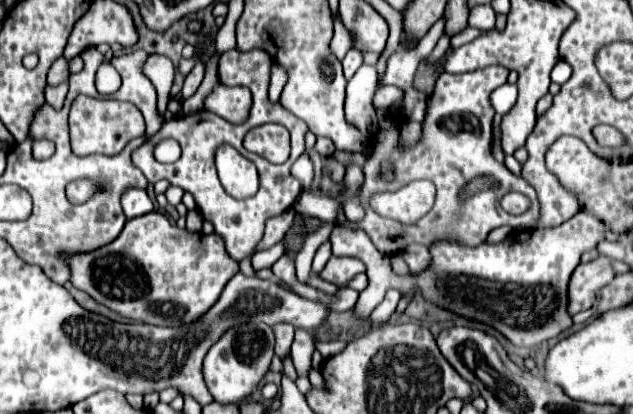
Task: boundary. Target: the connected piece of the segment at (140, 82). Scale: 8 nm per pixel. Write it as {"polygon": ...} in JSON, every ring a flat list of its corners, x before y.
{"polygon":[[143,50,129,52,123,54,119,58,111,58,113,68,121,74,123,78,123,86,119,88,119,92,115,92,109,98,115,100,125,100,135,104,147,124,147,136,151,136,153,132,157,132,165,118,157,112,157,92,155,86,151,84,151,80,143,74,143,65,148,55]]}

